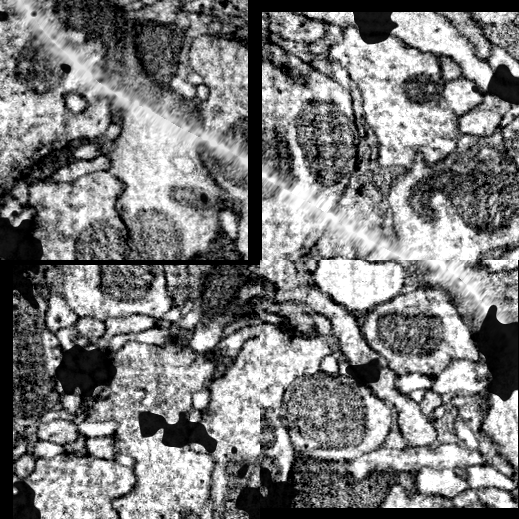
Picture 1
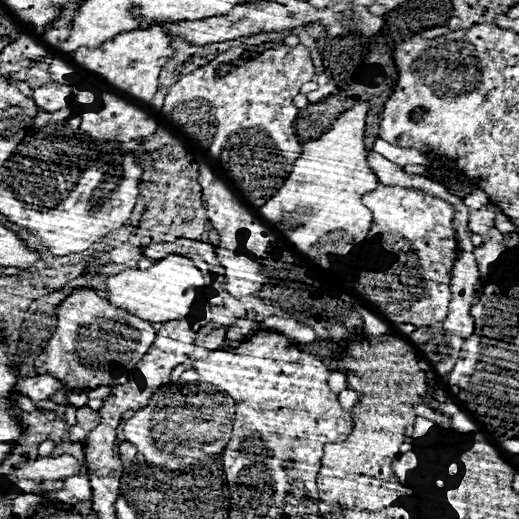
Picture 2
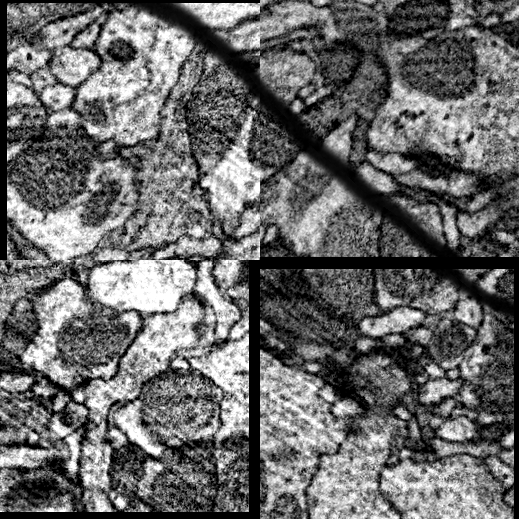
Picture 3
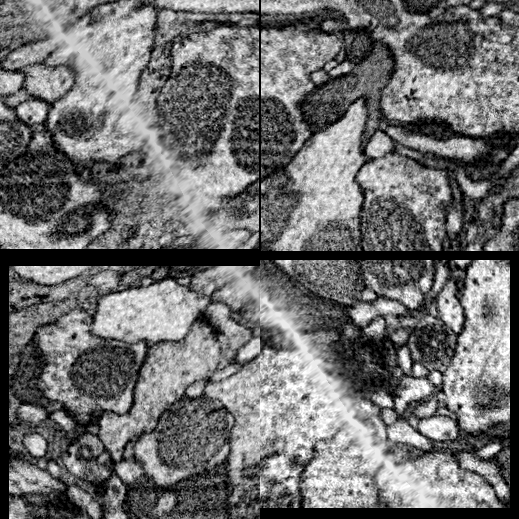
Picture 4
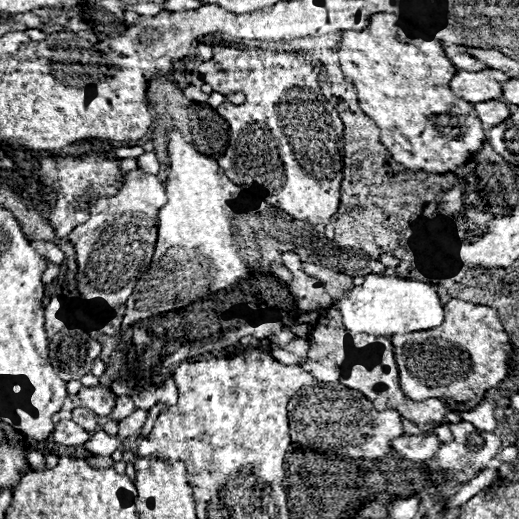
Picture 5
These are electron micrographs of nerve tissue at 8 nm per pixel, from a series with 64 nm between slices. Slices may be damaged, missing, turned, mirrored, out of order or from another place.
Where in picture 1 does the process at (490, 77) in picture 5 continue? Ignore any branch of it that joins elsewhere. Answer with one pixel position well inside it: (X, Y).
(460, 95)

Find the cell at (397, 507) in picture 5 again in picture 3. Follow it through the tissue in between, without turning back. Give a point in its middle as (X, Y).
(120, 503)

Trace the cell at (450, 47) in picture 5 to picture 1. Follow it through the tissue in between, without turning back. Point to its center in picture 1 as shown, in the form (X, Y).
(449, 69)

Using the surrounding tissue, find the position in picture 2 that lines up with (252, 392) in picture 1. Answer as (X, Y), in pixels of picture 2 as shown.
(281, 381)

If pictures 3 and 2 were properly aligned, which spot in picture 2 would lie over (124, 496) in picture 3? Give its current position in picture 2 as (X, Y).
(134, 505)

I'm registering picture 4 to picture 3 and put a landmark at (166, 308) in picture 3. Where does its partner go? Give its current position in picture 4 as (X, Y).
(177, 334)

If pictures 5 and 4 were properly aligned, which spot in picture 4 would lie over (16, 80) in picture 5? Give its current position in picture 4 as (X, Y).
(501, 59)

